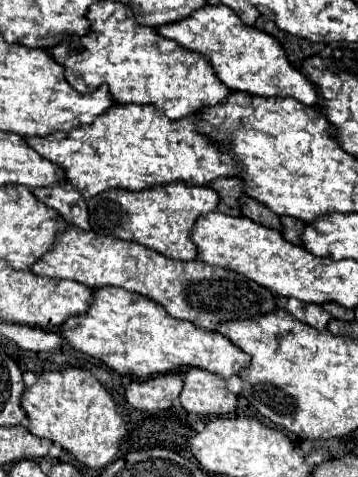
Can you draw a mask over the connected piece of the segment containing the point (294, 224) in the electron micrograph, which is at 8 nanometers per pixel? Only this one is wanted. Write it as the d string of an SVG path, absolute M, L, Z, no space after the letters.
M281 217L281 225L283 225L281 235L283 235L289 243L299 243L299 245L301 245L299 235L301 235L305 223L301 223L299 219L293 219L293 217Z

